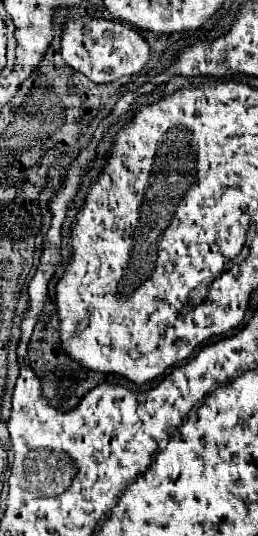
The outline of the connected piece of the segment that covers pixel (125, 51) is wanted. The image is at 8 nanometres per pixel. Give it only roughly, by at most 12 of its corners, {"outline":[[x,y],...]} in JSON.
{"outline":[[67,23],[61,55],[93,83],[141,73],[149,43],[127,23]]}

